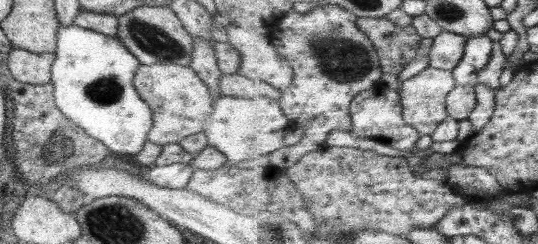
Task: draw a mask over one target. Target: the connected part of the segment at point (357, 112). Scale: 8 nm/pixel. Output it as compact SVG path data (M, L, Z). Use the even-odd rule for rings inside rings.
M383 82L375 85L371 90L361 93L351 105L354 127L358 136L386 142L388 146L395 146L402 152L417 151L416 146L423 134L414 125L406 122L402 100L403 97L399 90L392 90Z

